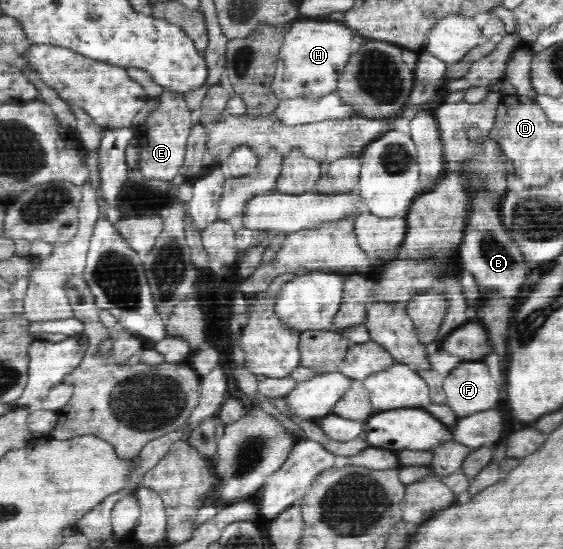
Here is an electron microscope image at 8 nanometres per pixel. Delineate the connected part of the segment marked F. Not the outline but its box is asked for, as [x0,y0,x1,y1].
[443,361,501,417]

